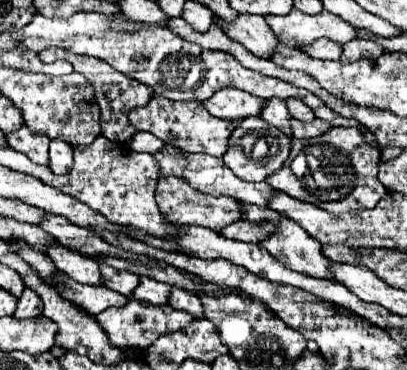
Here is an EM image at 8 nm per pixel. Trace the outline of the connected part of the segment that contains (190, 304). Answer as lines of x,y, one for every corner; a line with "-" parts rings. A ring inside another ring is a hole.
172,287
172,295
168,297
168,305
172,305
174,309
180,309
180,311
186,311
198,319
204,317
200,299
196,295
188,295
188,291
180,291
180,287

